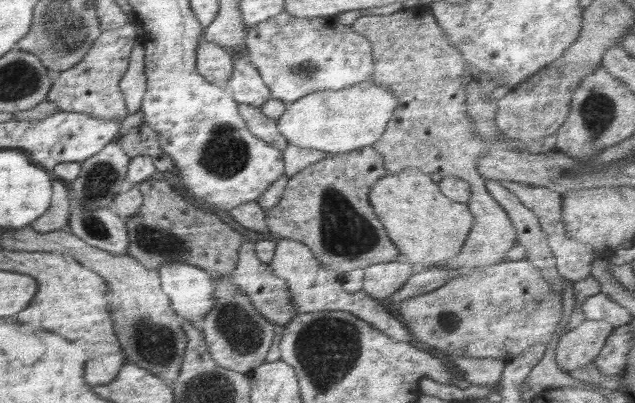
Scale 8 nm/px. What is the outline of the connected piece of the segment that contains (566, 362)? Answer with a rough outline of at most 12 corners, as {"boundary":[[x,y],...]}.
{"boundary":[[585,320],[557,343],[556,365],[569,373],[593,362],[614,327]]}

